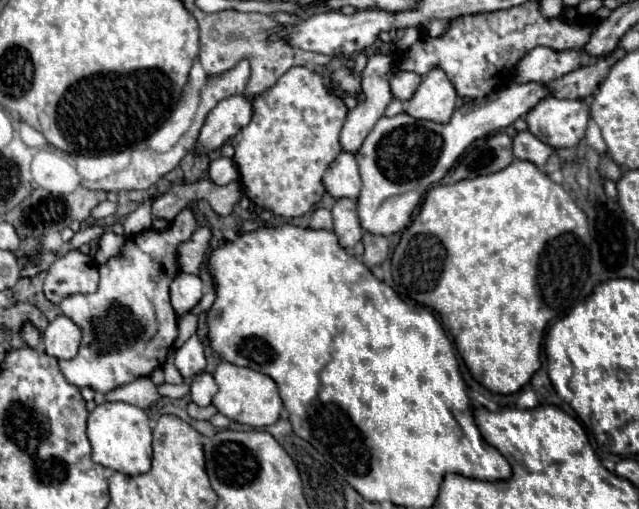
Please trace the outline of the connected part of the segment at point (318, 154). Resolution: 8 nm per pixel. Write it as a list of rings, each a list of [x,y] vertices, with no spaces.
[[[291,68],[287,76],[283,76],[271,90],[261,96],[263,100],[259,100],[259,108],[255,108],[251,124],[231,138],[231,144],[235,148],[233,160],[239,166],[243,190],[255,206],[267,208],[277,216],[303,216],[313,210],[325,194],[321,176],[341,152],[339,132],[347,116],[347,108],[341,98],[327,92],[325,80],[307,68]]]

